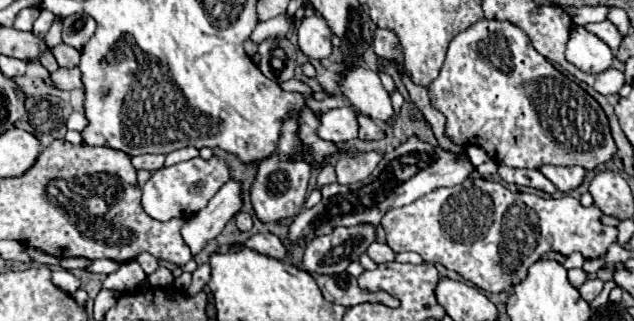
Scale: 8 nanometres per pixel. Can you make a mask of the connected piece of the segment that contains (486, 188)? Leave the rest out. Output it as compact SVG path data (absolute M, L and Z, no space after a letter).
M467 178L463 184L451 188L437 188L417 202L393 208L381 220L381 226L387 234L387 244L393 252L417 252L425 262L443 264L447 270L459 272L465 280L473 282L477 288L485 292L511 292L511 286L517 284L527 268L547 254L551 248L561 254L581 252L585 258L597 258L607 252L607 248L617 242L617 228L605 226L601 222L601 210L591 206L581 206L581 202L569 194L559 198L541 198L535 194L511 192L499 182L491 182L485 178Z

